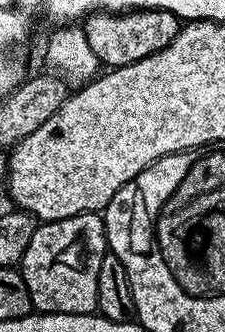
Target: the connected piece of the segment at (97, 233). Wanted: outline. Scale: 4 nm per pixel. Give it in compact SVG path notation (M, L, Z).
M99 214L71 215L39 224L26 245L22 274L30 289L32 306L49 315L86 315L97 310L98 269L102 257L109 254L104 220Z

